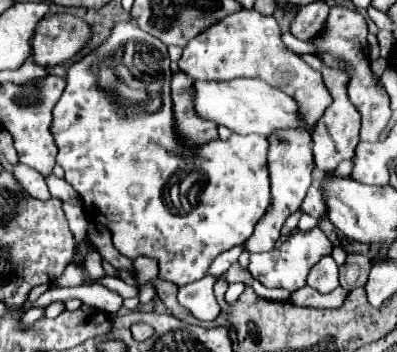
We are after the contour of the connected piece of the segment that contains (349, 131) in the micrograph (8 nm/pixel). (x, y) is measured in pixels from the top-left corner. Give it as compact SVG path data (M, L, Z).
M329 68L327 72L321 72L323 80L329 88L329 92L333 92L333 104L325 110L325 114L317 120L317 128L313 130L313 156L315 156L315 164L321 170L335 170L339 166L339 162L353 158L355 146L359 144L359 130L361 130L361 116L357 112L357 108L353 108L353 104L349 104L347 92L345 92L345 80L349 76L345 76L345 72L337 72L337 68Z

